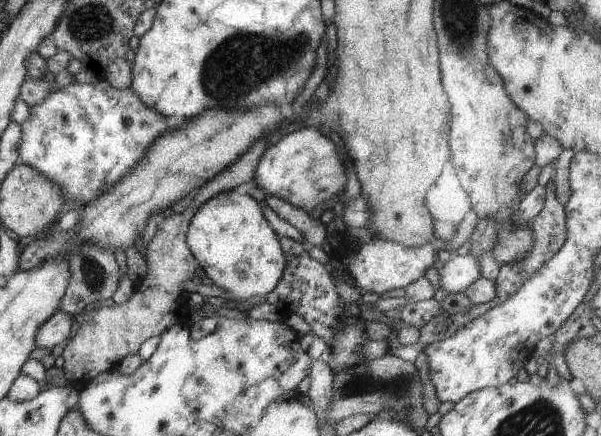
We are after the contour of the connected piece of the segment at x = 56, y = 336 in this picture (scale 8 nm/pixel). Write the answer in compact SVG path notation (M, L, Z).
M57 310L43 326L39 326L35 334L37 348L53 349L61 342L65 343L74 333L78 320L71 314Z

